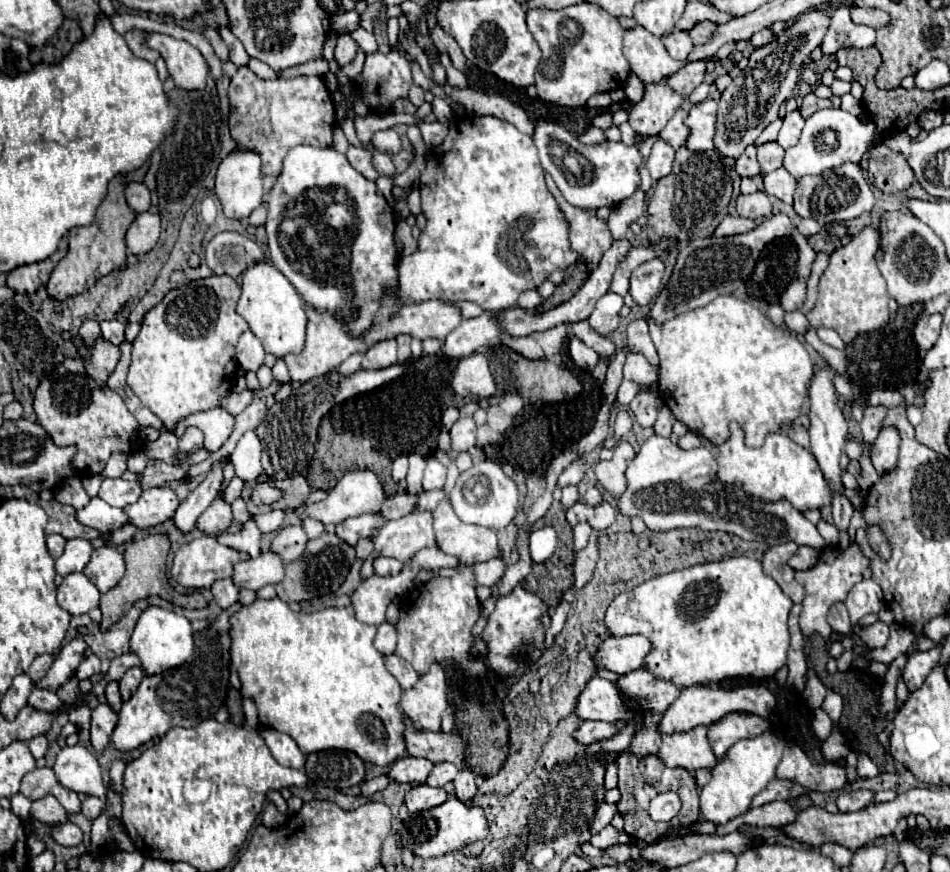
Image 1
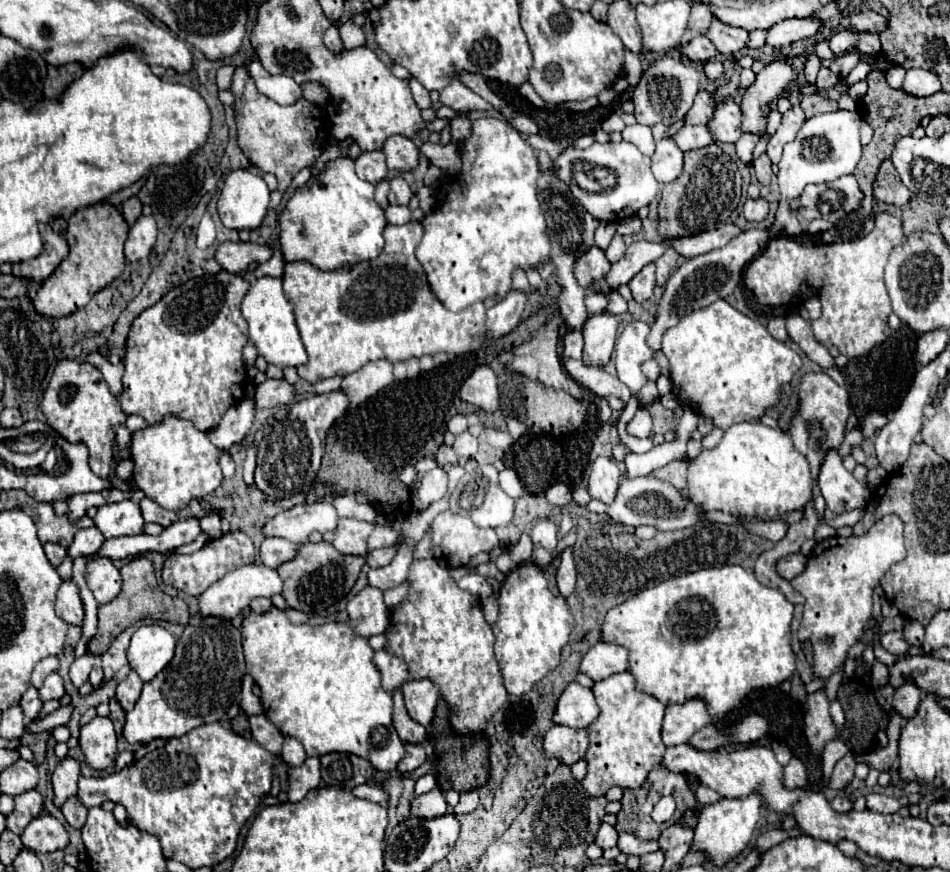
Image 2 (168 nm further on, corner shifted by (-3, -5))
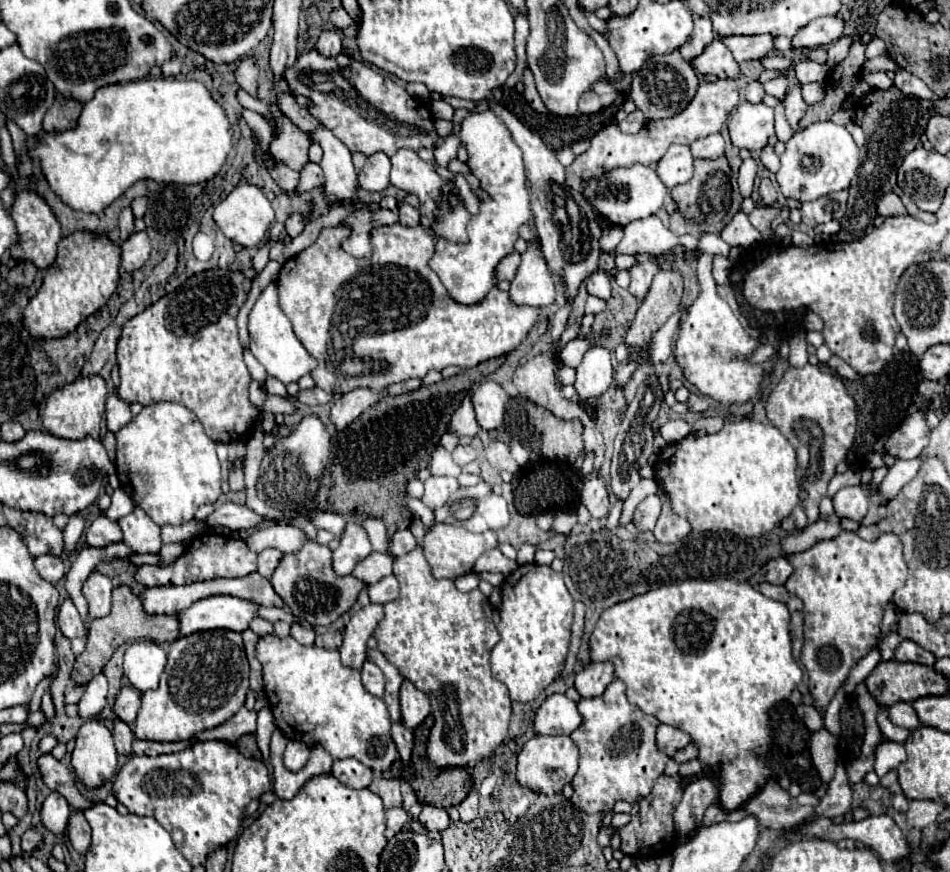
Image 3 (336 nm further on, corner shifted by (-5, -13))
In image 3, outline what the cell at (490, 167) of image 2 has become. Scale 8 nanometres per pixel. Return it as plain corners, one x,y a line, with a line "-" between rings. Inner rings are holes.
488,109
484,113
472,113
470,117
466,117
460,127
460,143
468,151
466,163
480,179
482,191
488,193
488,199
480,203
480,213
474,215
468,223
470,241
466,245
458,245
440,237
436,243
436,253
430,259
430,267
440,277
442,285
448,289
454,301
462,305
474,305
480,303
486,293
496,285
494,267
500,263
502,257
514,251
518,227
530,221
532,209
522,151
494,111

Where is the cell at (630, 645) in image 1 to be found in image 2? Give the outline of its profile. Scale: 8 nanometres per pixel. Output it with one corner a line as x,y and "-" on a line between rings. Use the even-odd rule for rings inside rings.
598,641
582,659
580,671
590,675
594,681
606,679
614,673
628,671
628,649
612,643

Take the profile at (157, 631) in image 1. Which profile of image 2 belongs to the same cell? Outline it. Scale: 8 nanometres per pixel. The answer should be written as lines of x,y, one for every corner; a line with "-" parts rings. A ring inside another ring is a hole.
142,625
130,641
128,661
142,681
152,681
174,657
178,637
162,625

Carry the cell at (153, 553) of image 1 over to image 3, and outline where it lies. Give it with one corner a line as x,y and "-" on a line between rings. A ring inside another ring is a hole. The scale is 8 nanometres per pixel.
118,587
112,591
112,611
102,619
90,621
86,649
80,657
76,657
76,663
70,675
72,681
84,687
92,677
96,677
102,671
102,667
108,663
112,653
122,643
128,643
134,639
150,639
154,643
172,643
174,639
178,639
178,619
174,615
148,615
142,609
142,601
128,587

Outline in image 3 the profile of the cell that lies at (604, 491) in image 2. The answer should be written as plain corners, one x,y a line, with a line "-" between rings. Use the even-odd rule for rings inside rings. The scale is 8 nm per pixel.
592,477
584,481
582,491
580,491
580,503
586,505
590,515
596,519
602,519
608,515
610,501
608,501
608,489
602,477

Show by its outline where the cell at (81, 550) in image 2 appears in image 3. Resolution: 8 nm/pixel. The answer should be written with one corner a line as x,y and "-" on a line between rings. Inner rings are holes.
100,515
92,521
86,533
86,541
90,547
106,547
106,545
122,541
122,529
118,521
112,521
106,515

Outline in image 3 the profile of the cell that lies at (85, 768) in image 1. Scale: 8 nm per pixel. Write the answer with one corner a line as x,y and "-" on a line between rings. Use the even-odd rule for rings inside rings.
52,791
44,803
42,803
42,809
40,809
40,819
42,819
42,825
52,831
54,835
60,835
64,833
66,829
66,823
68,823
68,817
70,817
70,809
68,809
68,801

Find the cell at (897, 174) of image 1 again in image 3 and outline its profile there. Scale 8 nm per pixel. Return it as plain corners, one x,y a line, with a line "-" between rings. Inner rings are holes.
886,193
882,201
878,203
878,215
890,217
890,215
906,215
906,207
902,205
900,197
896,193

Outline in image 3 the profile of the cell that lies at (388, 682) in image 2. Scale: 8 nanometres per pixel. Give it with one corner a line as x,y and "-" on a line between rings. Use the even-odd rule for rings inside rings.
366,661
362,667
362,685
368,693
376,697
384,695
384,675
372,661

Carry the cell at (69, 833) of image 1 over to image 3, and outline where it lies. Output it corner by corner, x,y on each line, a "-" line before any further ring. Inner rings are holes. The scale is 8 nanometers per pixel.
28,829
28,831
22,835
22,849
24,849
26,853
32,853
38,843
40,843
40,835
38,835
34,829

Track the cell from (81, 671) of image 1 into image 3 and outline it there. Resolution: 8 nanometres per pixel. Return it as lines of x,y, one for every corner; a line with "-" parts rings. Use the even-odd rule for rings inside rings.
100,673
86,685
84,695
78,701
78,715
84,721
90,717
96,717
104,709
104,705
108,703
106,695
108,695
108,679

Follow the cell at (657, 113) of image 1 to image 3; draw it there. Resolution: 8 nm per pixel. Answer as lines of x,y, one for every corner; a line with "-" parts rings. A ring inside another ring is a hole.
674,49
664,55
654,55
650,57
642,69
638,69
632,77
632,89
630,89
630,99
636,103
636,107
646,115
648,121
654,119
666,119
676,113
680,113
696,95
698,89
698,75
692,69
688,61
682,59
680,51

